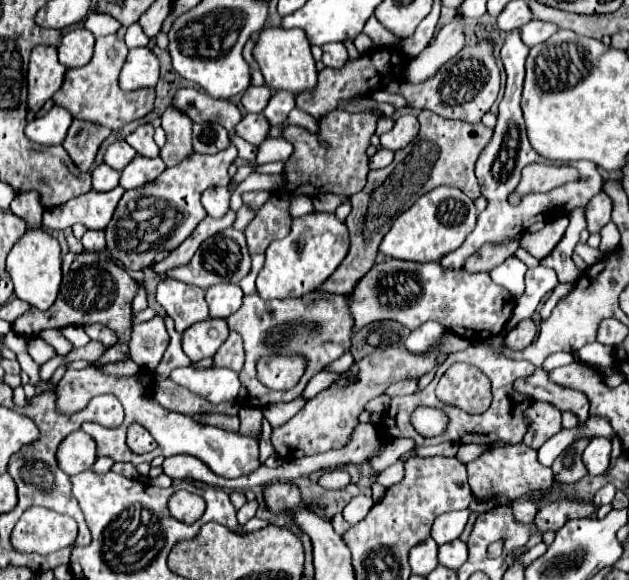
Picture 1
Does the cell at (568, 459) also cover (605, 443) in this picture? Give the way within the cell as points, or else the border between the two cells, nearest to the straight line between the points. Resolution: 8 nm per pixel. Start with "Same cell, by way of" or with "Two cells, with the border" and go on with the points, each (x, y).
Two cells, with the border (588, 474), (587, 467), (582, 463), (582, 453), (583, 450), (585, 450), (585, 448), (589, 445), (590, 439)

